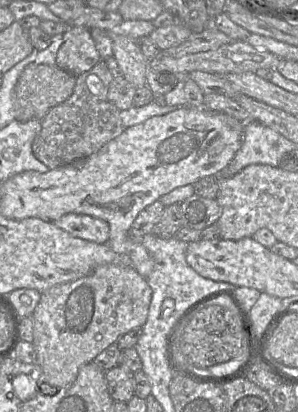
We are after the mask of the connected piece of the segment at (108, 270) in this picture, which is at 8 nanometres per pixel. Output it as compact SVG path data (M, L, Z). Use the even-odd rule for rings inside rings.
M105 264L89 275L72 282L55 285L41 293L40 301L32 313L33 341L37 364L44 374L44 382L61 389L72 384L84 364L94 358L117 339L134 328L143 327L148 317L152 290L146 278L129 265Z

